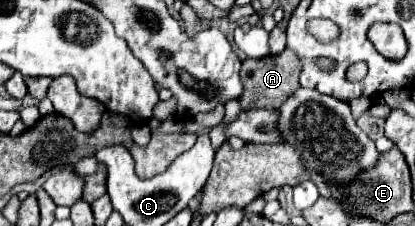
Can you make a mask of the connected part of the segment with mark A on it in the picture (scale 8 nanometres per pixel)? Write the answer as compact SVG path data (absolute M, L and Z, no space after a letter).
M285 49L281 55L269 55L263 59L245 59L239 75L245 87L241 97L243 110L263 107L279 109L281 103L291 95L291 91L299 87L299 59L289 49Z

